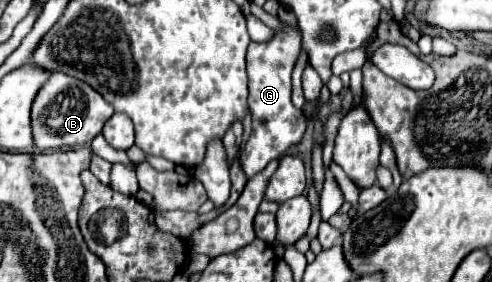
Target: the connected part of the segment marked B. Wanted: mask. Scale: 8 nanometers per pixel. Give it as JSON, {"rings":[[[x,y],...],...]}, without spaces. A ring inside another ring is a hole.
{"rings":[[[53,73],[41,87],[31,109],[33,139],[39,149],[59,149],[89,145],[101,133],[105,121],[113,115],[113,107],[87,83],[67,77],[67,73]],[[67,99],[67,103],[65,103]]]}

